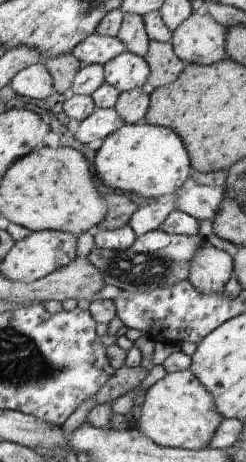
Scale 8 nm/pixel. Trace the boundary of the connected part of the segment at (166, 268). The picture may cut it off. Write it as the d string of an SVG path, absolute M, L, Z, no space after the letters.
M161 230L136 236L128 250L110 250L94 247L87 259L103 274L103 284L112 285L121 291L148 292L155 288L171 288L177 282L187 280L189 262L193 252L203 246L203 240L198 236L169 235Z

